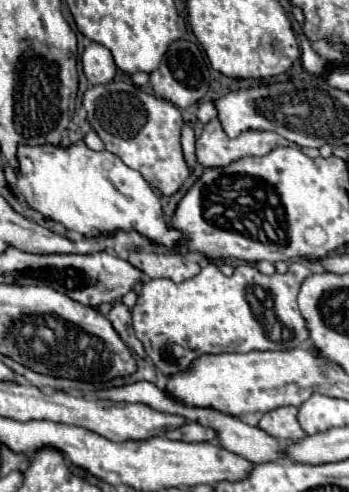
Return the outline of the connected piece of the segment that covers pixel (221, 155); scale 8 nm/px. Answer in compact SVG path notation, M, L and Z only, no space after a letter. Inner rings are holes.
M213 118L209 124L205 124L203 134L197 138L197 144L195 144L195 148L197 148L197 162L203 164L205 168L225 168L225 166L237 162L243 156L265 156L265 154L269 154L277 146L291 146L291 142L281 138L275 132L243 132L237 138L229 138L223 132L223 128L221 128L217 118Z

